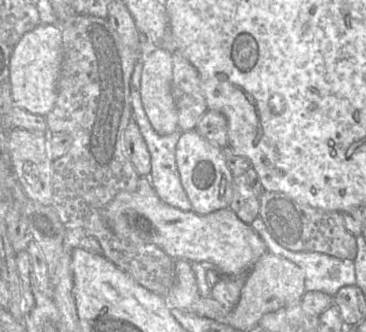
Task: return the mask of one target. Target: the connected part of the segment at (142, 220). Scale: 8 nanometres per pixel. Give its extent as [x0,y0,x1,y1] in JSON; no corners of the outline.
[104,177,268,277]

